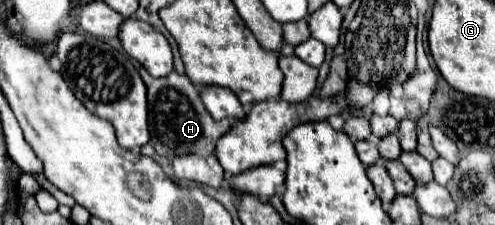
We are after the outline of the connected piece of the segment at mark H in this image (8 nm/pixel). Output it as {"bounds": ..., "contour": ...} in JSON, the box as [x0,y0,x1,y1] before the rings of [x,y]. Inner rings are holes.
{"bounds":[138,67,232,159],"contour":[[[140,67],[138,73],[148,89],[148,121],[150,121],[150,133],[154,137],[156,153],[168,159],[188,153],[200,153],[200,155],[214,153],[216,141],[232,125],[230,119],[214,121],[200,99],[198,87],[186,75],[178,75],[176,71],[172,71],[166,77],[156,79],[144,67]]]}

